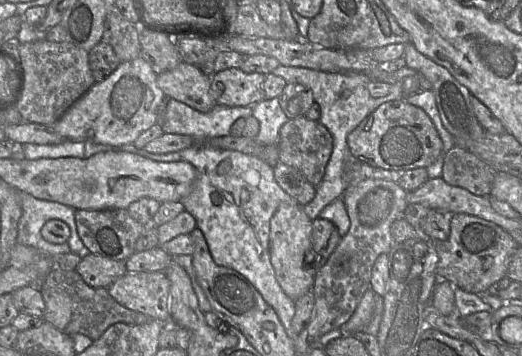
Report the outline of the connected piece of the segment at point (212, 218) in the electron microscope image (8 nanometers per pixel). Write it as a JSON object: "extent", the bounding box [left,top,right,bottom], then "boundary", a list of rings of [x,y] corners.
{"extent":[21,140,298,340],"boundary":[[[65,140],[60,144],[48,145],[25,143],[21,150],[24,157],[30,160],[63,157],[85,159],[99,152],[125,151],[156,162],[181,161],[193,165],[197,171],[196,179],[189,193],[180,202],[185,211],[196,219],[197,227],[205,236],[214,262],[243,275],[274,309],[287,335],[292,340],[298,337],[292,329],[295,302],[285,294],[276,279],[269,249],[271,217],[280,204],[298,203],[276,182],[272,166],[256,156],[235,150],[216,149],[209,145],[193,145],[177,152],[152,154],[144,149],[138,149],[133,144],[113,146],[92,141]]]}

